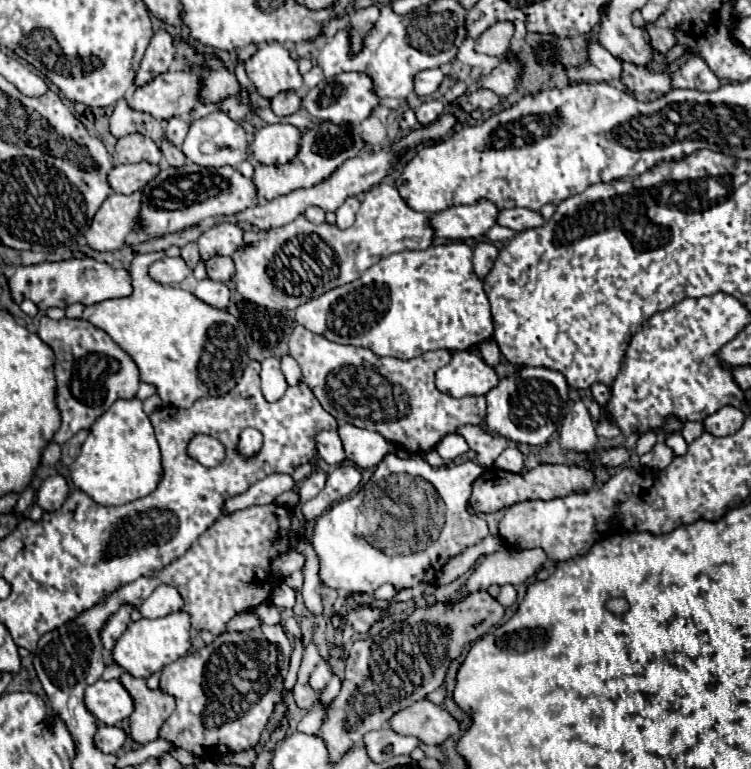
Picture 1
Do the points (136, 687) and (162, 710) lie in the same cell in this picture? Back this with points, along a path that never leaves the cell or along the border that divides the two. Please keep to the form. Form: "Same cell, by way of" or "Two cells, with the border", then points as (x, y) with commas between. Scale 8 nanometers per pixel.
Same cell, by way of (148, 700)

